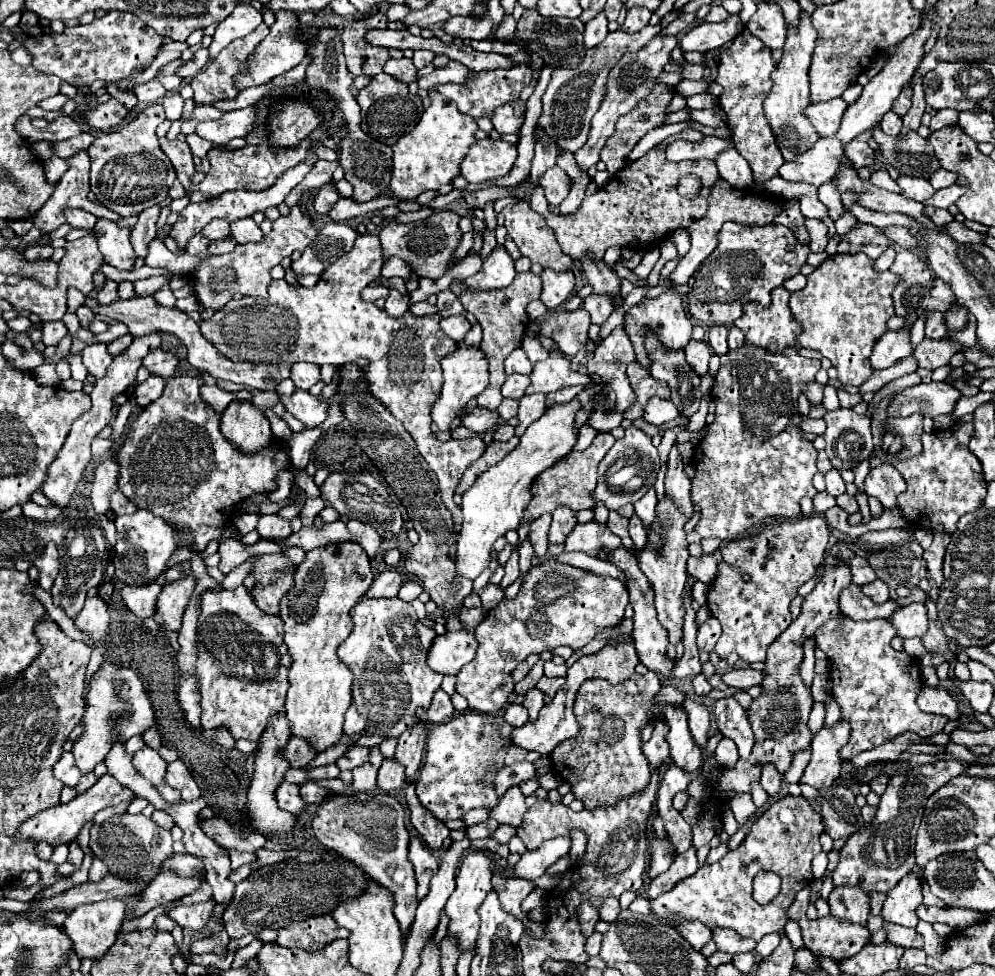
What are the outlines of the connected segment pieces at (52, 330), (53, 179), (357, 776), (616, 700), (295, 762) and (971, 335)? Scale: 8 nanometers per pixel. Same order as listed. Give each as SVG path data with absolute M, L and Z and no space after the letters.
M55 320L55 322L43 322L43 344L49 346L57 346L57 342L67 334L67 328L61 320Z
M55 155L51 156L49 160L45 161L43 167L47 182L49 182L51 186L55 185L68 169L65 160L60 159Z
M375 746L371 750L369 762L365 766L359 766L357 770L353 770L353 790L357 790L357 792L375 790L377 788L377 772L379 772L381 762L383 762L383 756L381 756L379 748Z
M647 672L645 676L633 674L617 686L601 678L591 678L581 684L575 698L575 716L581 724L581 734L569 742L561 742L561 746L551 752L551 762L553 770L571 784L575 798L579 798L587 810L615 806L635 792L643 792L649 784L651 770L641 752L639 730L649 722L649 710L659 688L661 682L655 672Z
M293 736L279 750L279 754L283 756L283 760L289 762L291 768L303 768L309 760L315 758L313 750L309 750L309 742L305 742L303 738L293 738Z
M970 315L970 325L959 332L949 332L949 338L960 342L964 346L973 347L976 344L976 318Z

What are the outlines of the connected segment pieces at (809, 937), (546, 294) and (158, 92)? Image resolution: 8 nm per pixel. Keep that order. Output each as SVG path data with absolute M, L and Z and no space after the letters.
M805 886L805 890L797 892L795 902L793 902L793 904L791 904L791 908L787 910L787 916L799 922L803 932L805 947L808 948L815 956L841 960L841 958L855 956L855 954L857 954L865 944L869 944L869 942L871 942L869 930L867 930L867 928L863 928L863 926L857 926L857 924L851 924L851 922L841 922L841 920L837 920L837 918L833 918L831 915L814 920L808 919L808 917L805 916L805 910L807 910L807 906L809 906L809 896L811 896L809 886Z
M543 270L541 274L543 280L543 292L541 292L541 302L553 310L561 304L565 304L573 292L575 286L575 276L573 272L565 272L565 274L557 274L553 270Z
M149 80L145 84L139 84L133 88L133 92L141 104L153 104L167 94L167 90L161 86L159 80Z

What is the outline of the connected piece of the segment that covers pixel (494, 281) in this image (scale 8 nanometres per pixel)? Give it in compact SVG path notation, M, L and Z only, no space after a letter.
M497 246L487 260L483 260L483 268L463 280L463 286L469 290L499 290L507 288L515 278L513 258L503 246Z

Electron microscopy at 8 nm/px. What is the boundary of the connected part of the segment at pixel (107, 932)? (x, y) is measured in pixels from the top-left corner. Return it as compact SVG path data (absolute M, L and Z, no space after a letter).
M101 900L89 906L77 906L77 910L73 910L73 914L67 916L63 928L69 934L69 938L73 938L73 946L75 946L75 954L85 960L99 960L107 954L107 950L115 944L119 928L123 924L125 916L125 904L121 900Z

